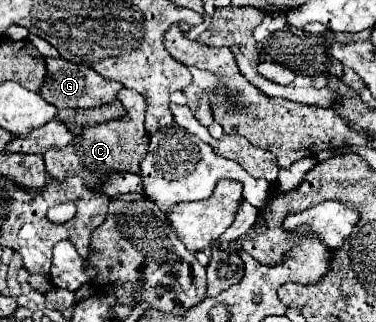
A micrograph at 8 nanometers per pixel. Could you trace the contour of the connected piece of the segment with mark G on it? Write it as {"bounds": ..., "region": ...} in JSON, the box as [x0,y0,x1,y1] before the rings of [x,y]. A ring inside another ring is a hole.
{"bounds":[40,59,122,109],"region":[[[46,59],[46,79],[42,83],[40,95],[52,103],[58,109],[88,109],[88,107],[100,107],[104,103],[110,103],[116,99],[118,91],[122,89],[120,83],[108,81],[90,67],[78,65],[78,63],[68,63],[66,59]]]}

